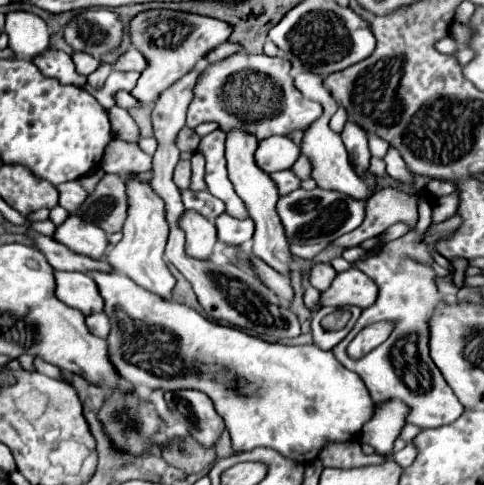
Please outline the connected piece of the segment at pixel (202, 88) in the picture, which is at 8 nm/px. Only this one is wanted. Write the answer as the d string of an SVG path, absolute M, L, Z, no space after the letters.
M234 53L218 63L210 63L200 73L188 107L186 125L196 129L200 123L214 121L222 131L240 129L262 141L272 135L306 131L320 115L322 105L306 97L302 99L302 93L294 87L290 77L290 61L284 57L268 57L264 53Z

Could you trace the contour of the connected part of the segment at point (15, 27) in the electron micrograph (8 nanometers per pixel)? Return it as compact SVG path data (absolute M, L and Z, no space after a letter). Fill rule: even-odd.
M10 11L6 13L4 31L10 37L10 49L26 59L34 59L48 49L50 31L36 13Z

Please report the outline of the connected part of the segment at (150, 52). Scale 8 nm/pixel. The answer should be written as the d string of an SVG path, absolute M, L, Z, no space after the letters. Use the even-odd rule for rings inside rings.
M148 9L148 11L138 13L130 21L130 41L146 57L148 65L142 71L132 95L140 103L154 101L174 81L178 81L186 73L194 71L196 63L200 59L204 59L212 49L216 49L220 43L226 43L230 39L232 29L234 27L226 21L206 17L206 15L184 13L184 11Z

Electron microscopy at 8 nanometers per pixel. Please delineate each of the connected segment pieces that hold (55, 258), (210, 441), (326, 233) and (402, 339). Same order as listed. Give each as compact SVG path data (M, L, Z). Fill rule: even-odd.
M32 235L36 247L46 255L48 263L54 269L66 269L66 271L82 271L82 273L92 273L92 271L102 271L102 273L112 273L112 265L104 259L104 261L94 261L92 257L82 257L74 251L70 251L68 247L56 243L54 239L46 237L46 235Z
M166 391L164 401L178 421L180 417L188 417L188 431L198 443L202 443L204 447L216 445L220 433L224 431L224 421L202 391Z
M316 187L312 191L296 189L288 195L282 195L278 199L276 211L286 229L288 241L296 245L306 245L306 243L332 243L340 235L354 231L364 221L364 207L366 207L366 201L362 199L346 197L344 193L324 191Z
M454 215L452 219L448 219L440 225L428 227L422 235L410 231L408 235L386 243L382 247L380 255L372 255L368 259L354 261L352 265L356 269L360 269L362 273L366 273L378 285L378 301L374 301L374 305L370 305L362 311L354 329L346 335L346 339L342 343L338 343L332 349L336 359L346 369L360 375L360 379L364 381L374 403L388 401L390 397L402 399L410 407L408 423L414 423L422 429L448 425L454 419L458 419L464 411L458 397L454 397L454 391L446 385L440 369L430 359L428 317L442 303L442 295L436 289L434 271L424 263L424 261L432 261L430 251L434 251L434 241L442 235L446 237L446 233L452 235L458 229L458 225L460 225L460 217ZM382 319L396 319L396 329L392 331L392 335L382 345L372 349L366 357L358 359L358 361L350 359L346 355L346 345L354 339L354 335L362 327L368 327Z

